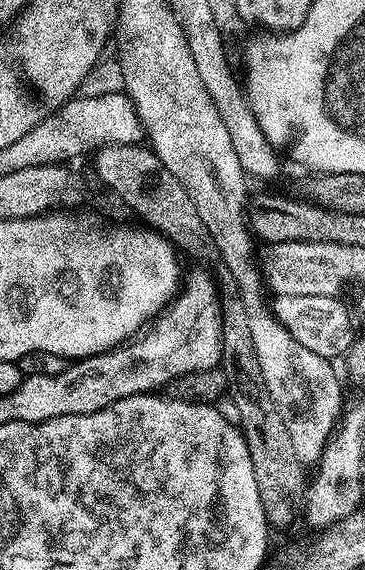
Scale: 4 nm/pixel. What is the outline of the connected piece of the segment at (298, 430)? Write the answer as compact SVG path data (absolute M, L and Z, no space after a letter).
M254 312L250 328L266 391L284 418L297 457L305 465L314 464L343 412L343 391L335 365L306 349L270 312Z

